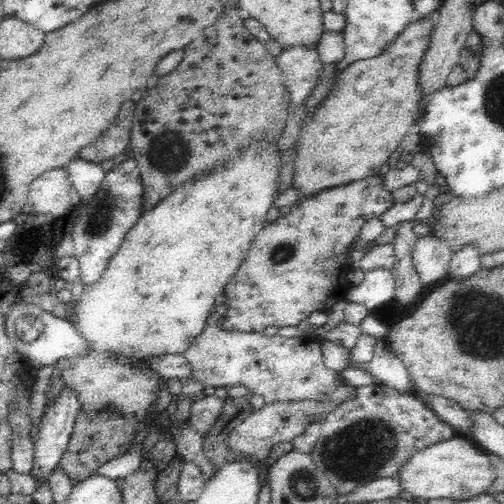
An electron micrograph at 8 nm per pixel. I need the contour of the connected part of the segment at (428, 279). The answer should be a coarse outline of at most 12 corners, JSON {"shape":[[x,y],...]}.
{"shape":[[430,234],[411,254],[424,288],[447,279],[453,253]]}

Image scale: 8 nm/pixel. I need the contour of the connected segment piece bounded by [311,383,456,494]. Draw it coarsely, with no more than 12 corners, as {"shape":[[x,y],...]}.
{"shape":[[358,387],[313,461],[339,494],[456,436],[419,396]]}

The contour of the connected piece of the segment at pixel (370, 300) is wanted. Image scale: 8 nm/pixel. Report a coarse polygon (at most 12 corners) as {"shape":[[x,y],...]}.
{"shape":[[384,269],[364,274],[347,302],[372,312],[395,298],[395,277]]}

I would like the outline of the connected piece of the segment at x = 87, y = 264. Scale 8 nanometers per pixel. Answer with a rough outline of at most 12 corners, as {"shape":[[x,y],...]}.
{"shape":[[137,160],[105,174],[72,232],[83,286],[98,283],[143,214]]}

